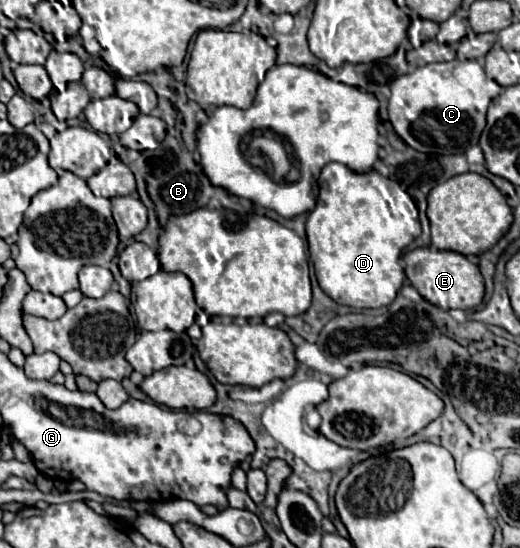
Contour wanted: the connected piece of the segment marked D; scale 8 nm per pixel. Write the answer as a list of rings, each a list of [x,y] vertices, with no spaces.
[[[328,163],[320,173],[318,187],[318,203],[316,209],[310,211],[306,236],[309,262],[314,265],[320,289],[336,303],[356,309],[378,309],[390,305],[404,283],[400,255],[420,235],[420,223],[410,215],[402,191],[378,171],[354,173],[342,163]]]

